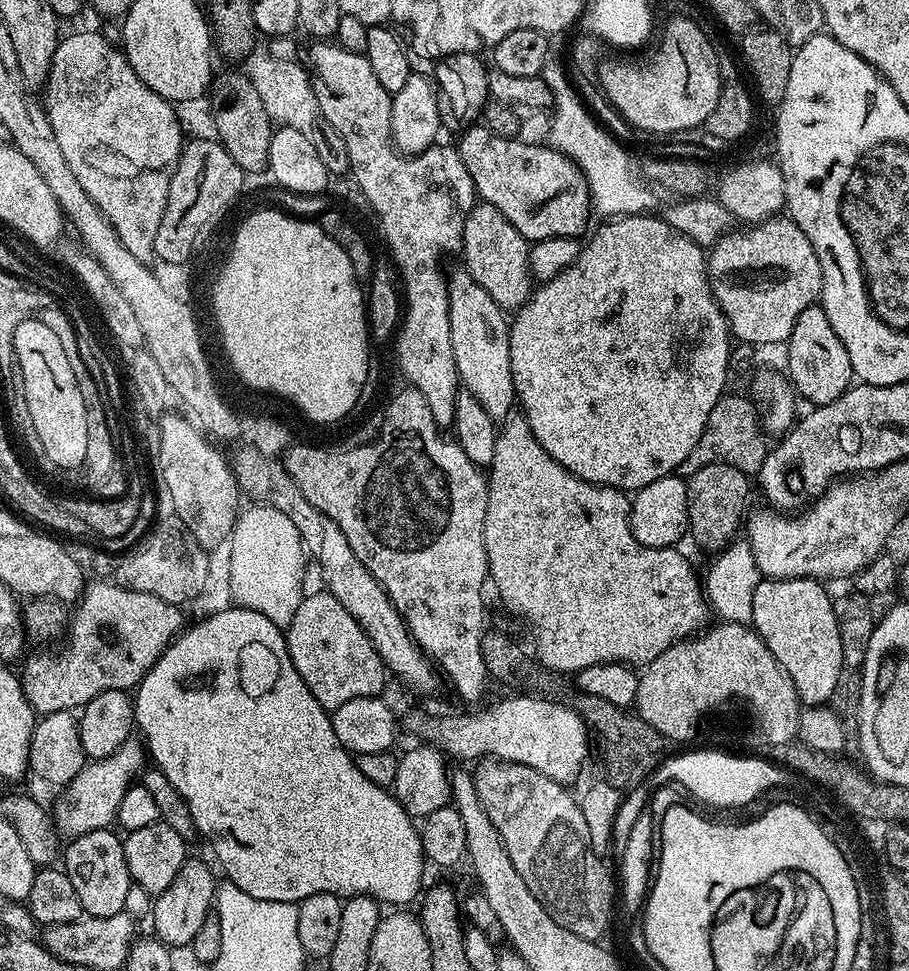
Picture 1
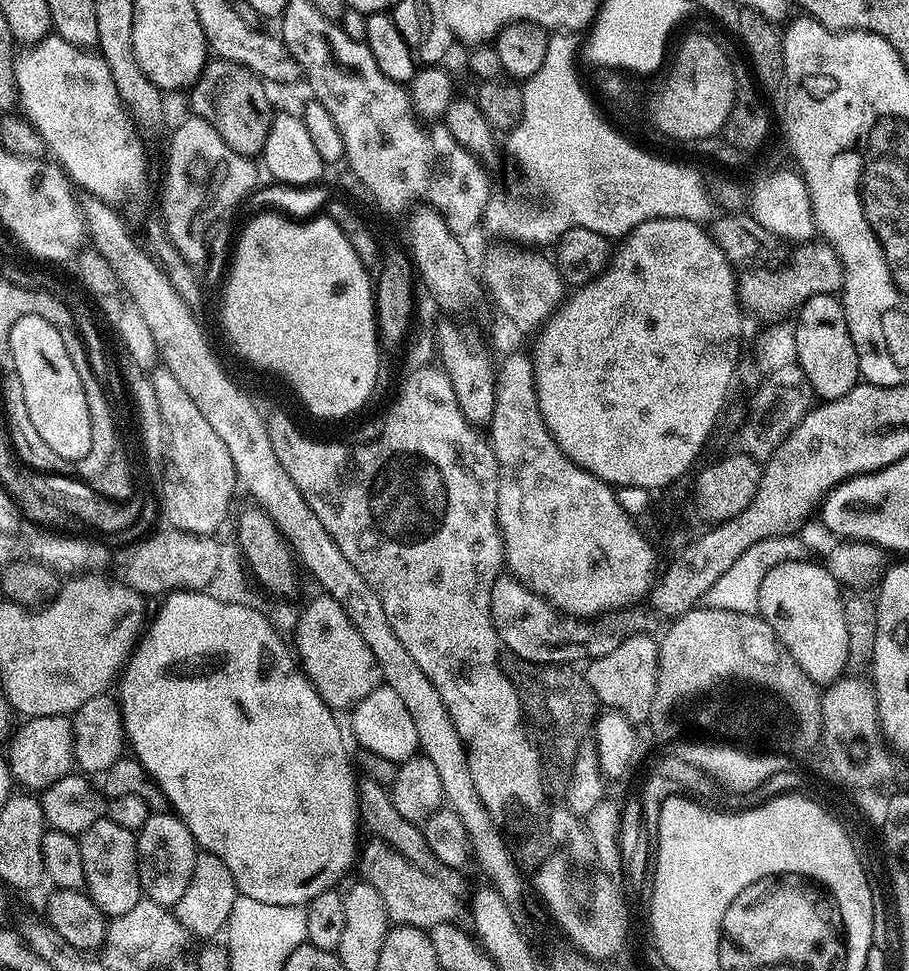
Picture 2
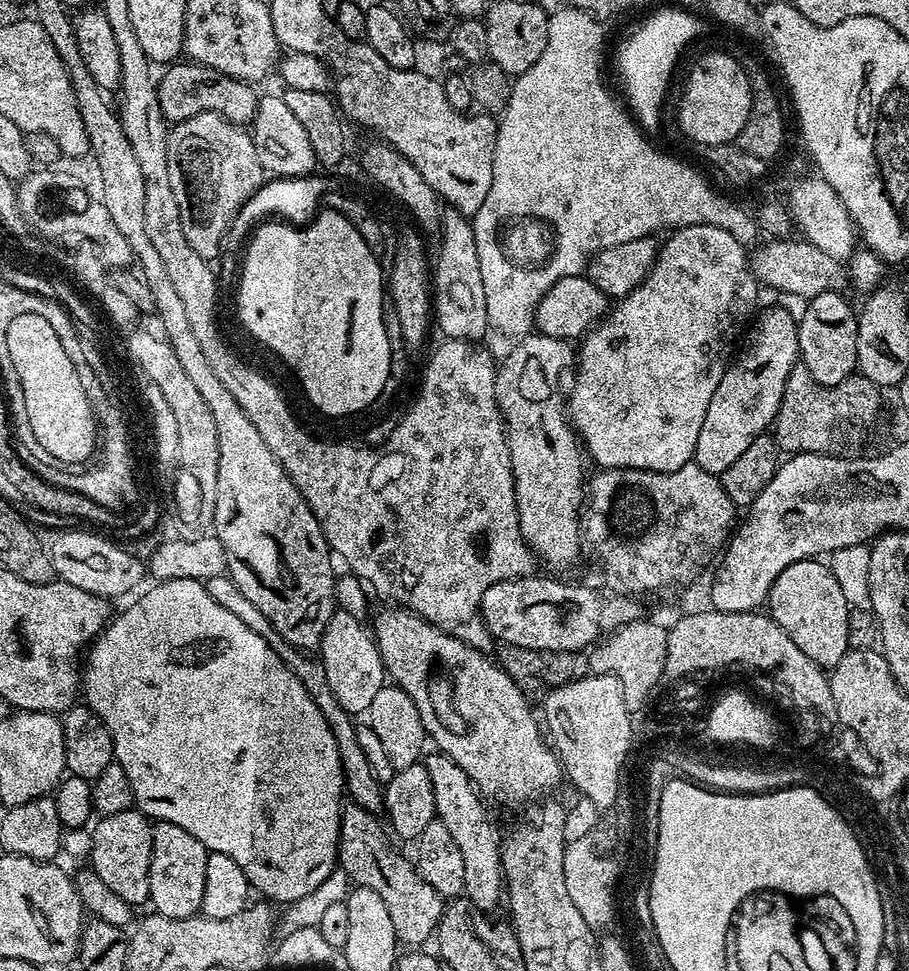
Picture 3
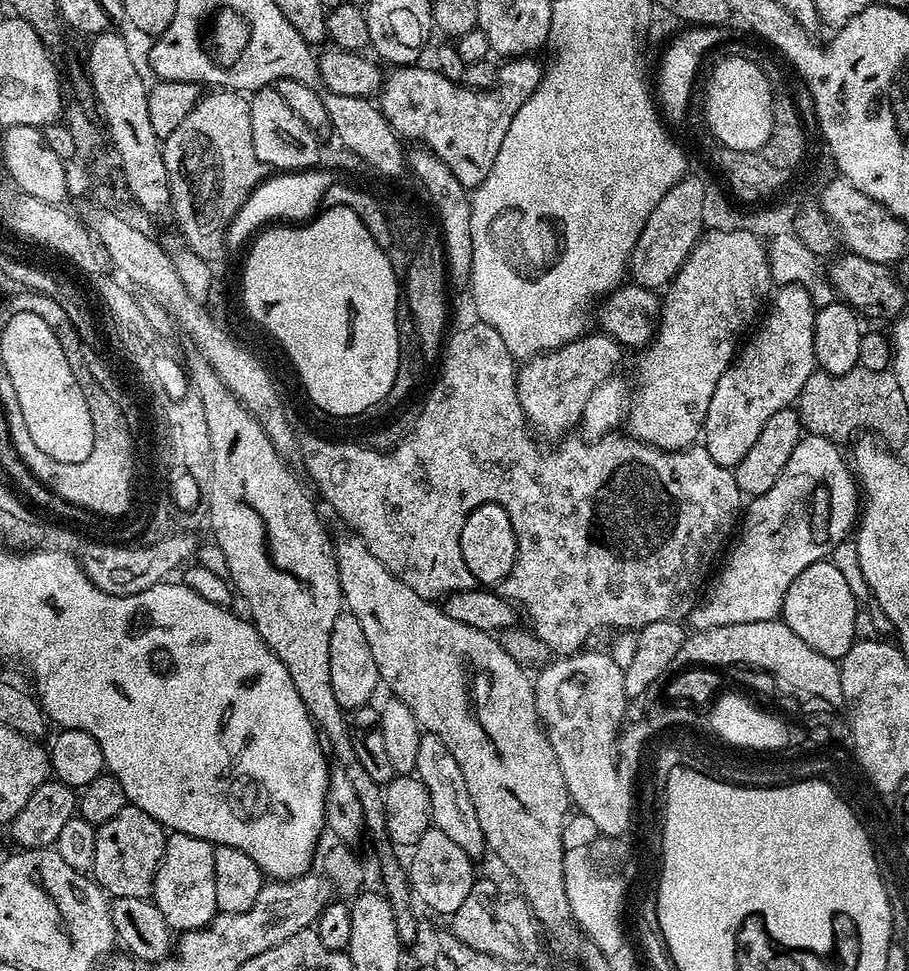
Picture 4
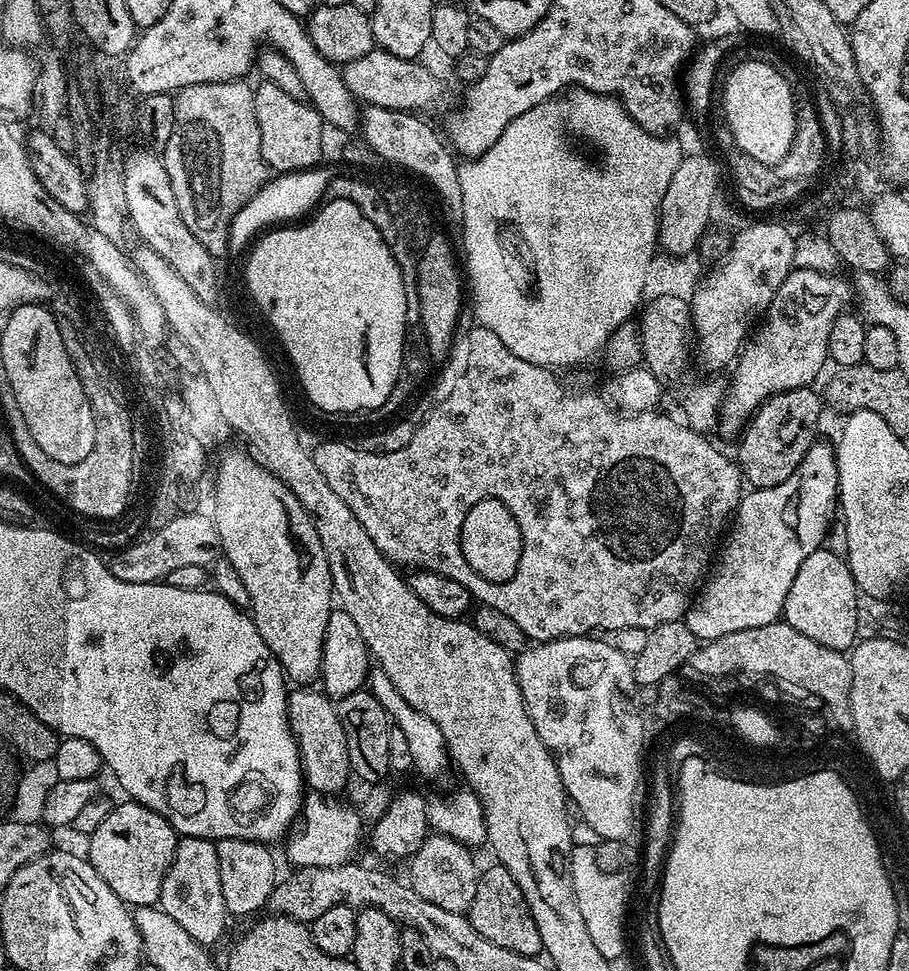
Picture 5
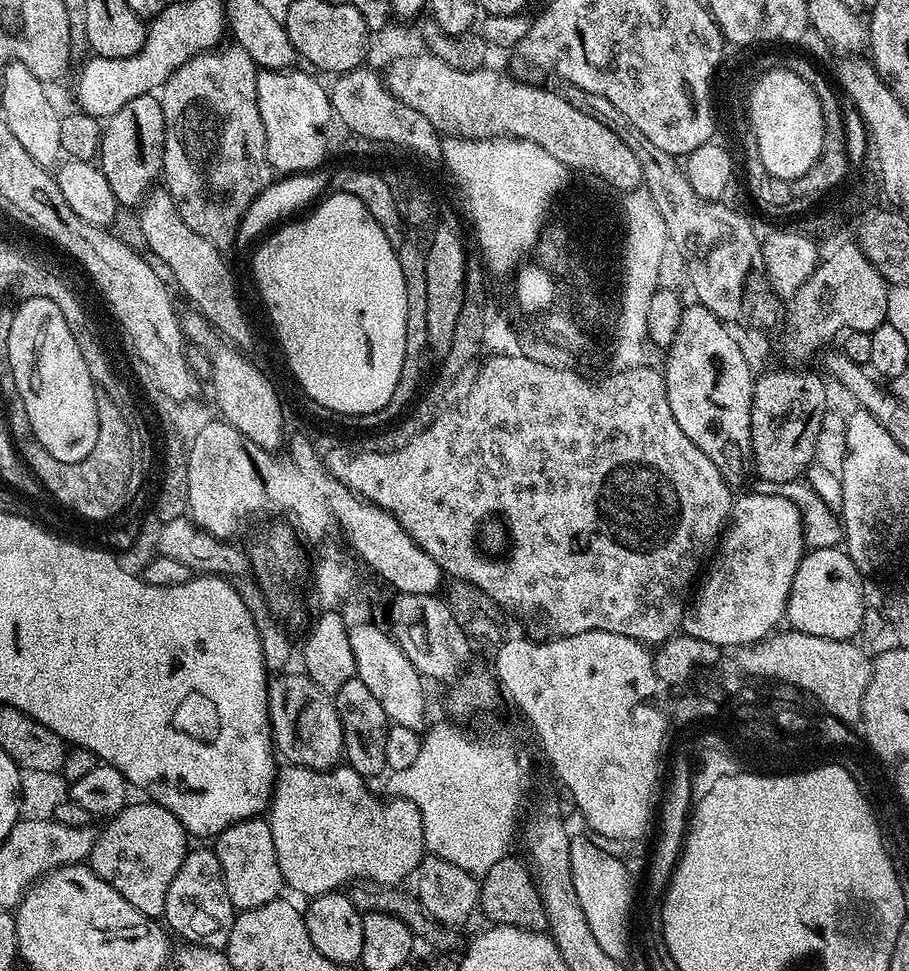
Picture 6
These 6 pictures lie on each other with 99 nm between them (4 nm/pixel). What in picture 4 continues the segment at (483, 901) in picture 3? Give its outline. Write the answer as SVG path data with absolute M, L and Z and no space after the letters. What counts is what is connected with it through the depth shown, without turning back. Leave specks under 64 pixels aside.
M433 732L421 733L418 744L417 761L415 762L415 775L419 776L420 780L430 792L431 816L433 825L442 830L443 834L453 839L462 850L467 852L468 856L473 858L479 857L478 854L485 853L486 845L484 843L484 835L482 834L482 826L479 825L478 814L475 813L474 802L470 799L470 794L467 793L466 782L463 780L462 770L459 769L458 762L454 759L454 754L450 753L446 744L442 742Z

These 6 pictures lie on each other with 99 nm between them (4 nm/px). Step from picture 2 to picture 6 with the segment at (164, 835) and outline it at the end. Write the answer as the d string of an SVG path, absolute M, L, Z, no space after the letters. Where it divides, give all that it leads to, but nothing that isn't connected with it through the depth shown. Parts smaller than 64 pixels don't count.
M193 847L186 854L170 890L166 890L166 906L163 923L173 933L181 936L181 941L197 944L203 948L227 949L230 926L234 926L237 909L232 907L230 894L226 894L226 882L222 878L222 866L211 847Z

